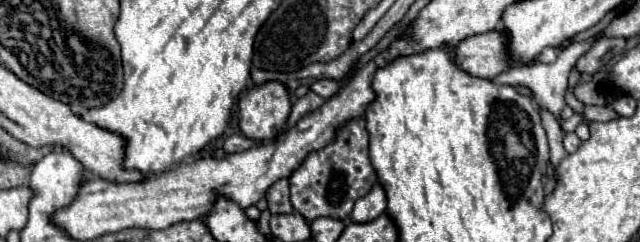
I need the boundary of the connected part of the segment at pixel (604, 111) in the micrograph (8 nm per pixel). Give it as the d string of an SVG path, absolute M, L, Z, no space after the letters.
M588 105L582 113L588 121L612 121L612 119L618 119L620 115L610 109L610 107L594 107L594 105Z

